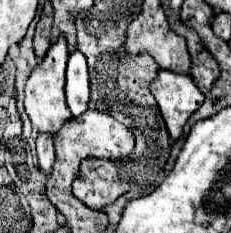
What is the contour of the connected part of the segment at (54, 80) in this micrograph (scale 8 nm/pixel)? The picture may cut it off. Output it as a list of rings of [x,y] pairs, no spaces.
[[[62,35],[58,37],[58,41],[48,49],[48,53],[44,55],[44,59],[32,69],[24,93],[24,107],[26,113],[34,125],[36,131],[40,133],[58,133],[58,129],[62,127],[62,123],[66,123],[72,115],[66,109],[66,99],[64,99],[64,71],[66,71],[66,61],[68,61],[68,47],[66,47],[66,39],[62,39]]]

